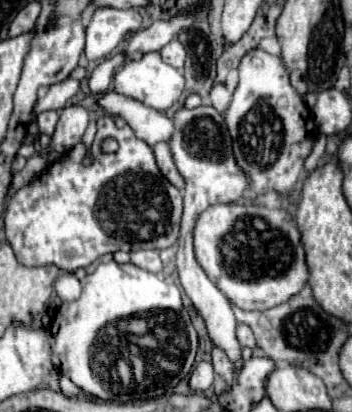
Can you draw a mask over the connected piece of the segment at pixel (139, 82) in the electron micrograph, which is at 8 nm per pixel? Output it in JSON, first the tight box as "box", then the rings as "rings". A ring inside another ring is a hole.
{"box":[113,52,185,110],"rings":[[[151,52],[151,54],[145,54],[141,60],[127,62],[115,74],[113,82],[115,82],[115,92],[119,92],[123,96],[129,96],[133,100],[141,100],[141,104],[157,108],[157,110],[169,110],[181,98],[183,88],[185,88],[183,74],[177,68],[165,64],[161,60],[159,52]]]}

